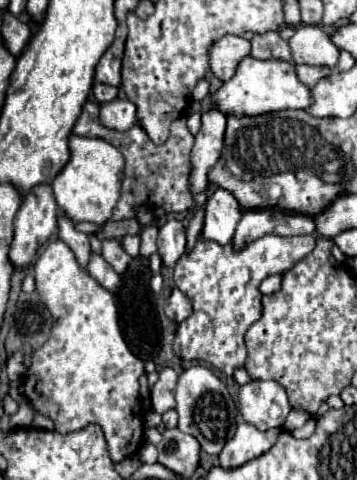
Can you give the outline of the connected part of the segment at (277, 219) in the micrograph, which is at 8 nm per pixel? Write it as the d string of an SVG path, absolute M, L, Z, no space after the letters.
M248 210L238 222L232 248L240 252L254 240L262 238L264 234L302 236L314 232L316 232L316 222L310 216L300 216L300 214L290 216L288 212L282 210Z

